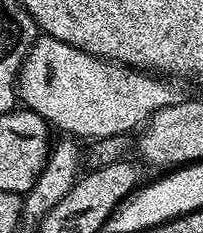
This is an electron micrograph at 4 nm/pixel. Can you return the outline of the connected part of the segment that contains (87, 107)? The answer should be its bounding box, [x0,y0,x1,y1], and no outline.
[17,35,183,139]

